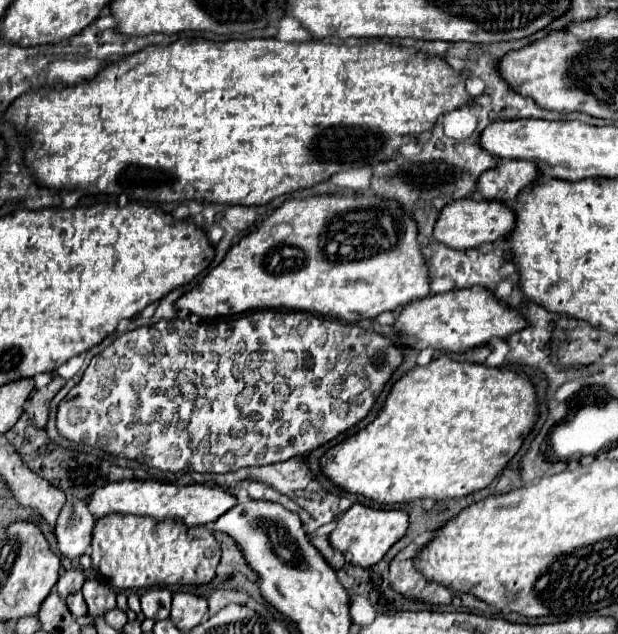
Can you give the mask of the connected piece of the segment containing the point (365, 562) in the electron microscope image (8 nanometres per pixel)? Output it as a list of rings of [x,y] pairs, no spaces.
[[[353,504],[339,520],[335,530],[329,534],[329,542],[333,550],[349,556],[353,566],[369,568],[377,564],[385,552],[405,534],[407,530],[407,514],[401,510],[375,510],[363,504]]]

